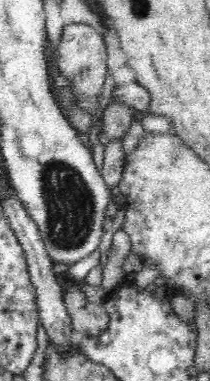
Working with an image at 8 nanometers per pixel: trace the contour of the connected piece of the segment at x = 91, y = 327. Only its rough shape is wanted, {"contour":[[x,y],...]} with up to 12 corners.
{"contour":[[80,286],[64,292],[78,338],[96,338],[108,326],[104,305],[86,302]]}

